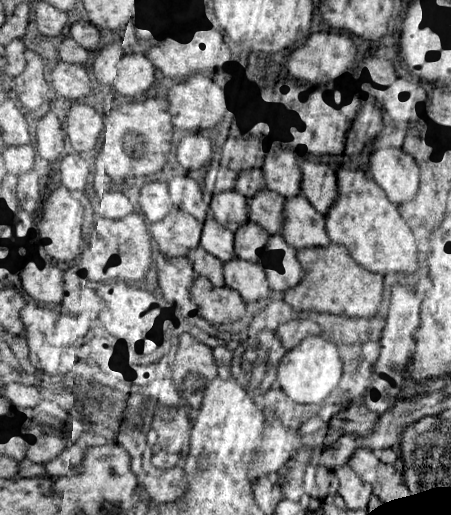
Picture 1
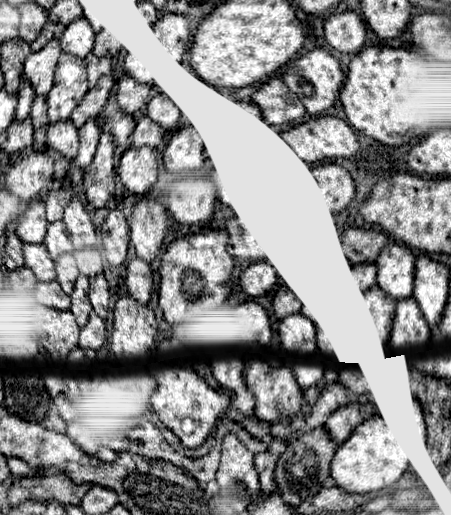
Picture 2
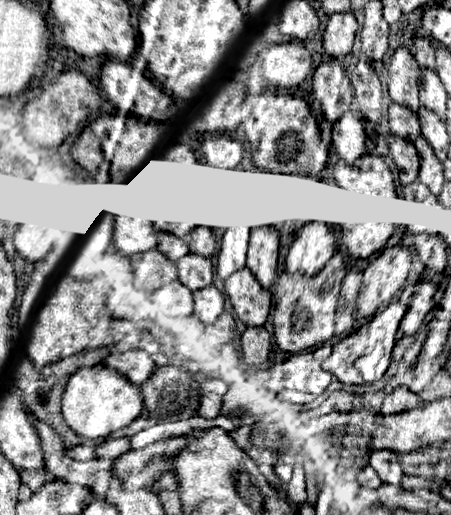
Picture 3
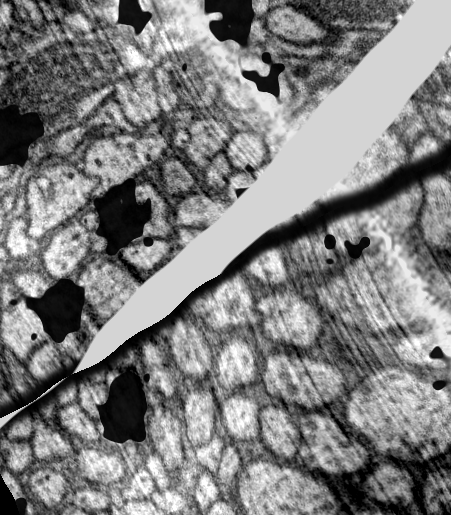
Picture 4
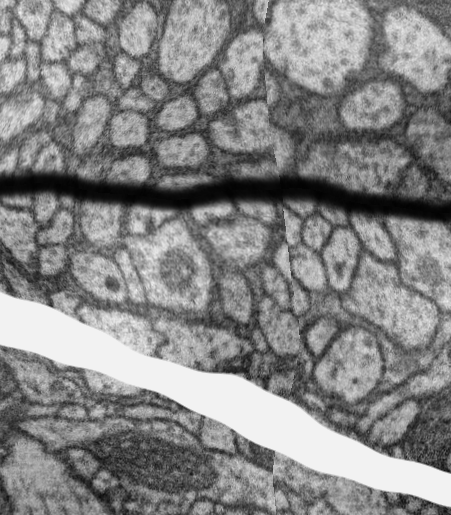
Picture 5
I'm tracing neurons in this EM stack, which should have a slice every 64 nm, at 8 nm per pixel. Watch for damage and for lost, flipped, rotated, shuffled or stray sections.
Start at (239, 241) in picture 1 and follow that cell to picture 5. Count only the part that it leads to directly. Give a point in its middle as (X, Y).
(317, 231)

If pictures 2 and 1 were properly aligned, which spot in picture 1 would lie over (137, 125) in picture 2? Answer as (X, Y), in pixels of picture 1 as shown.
(65, 47)

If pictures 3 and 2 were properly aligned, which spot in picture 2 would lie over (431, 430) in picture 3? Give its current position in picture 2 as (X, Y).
(51, 458)

